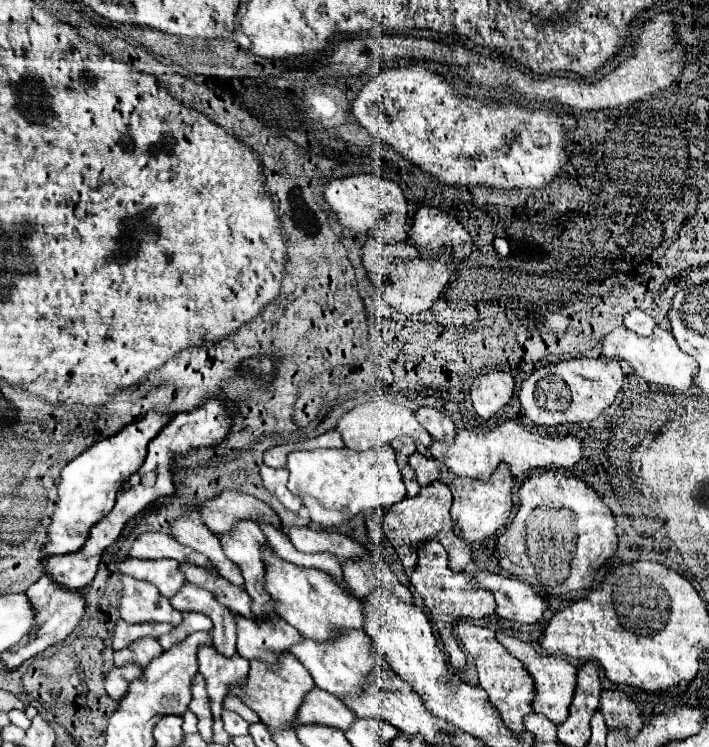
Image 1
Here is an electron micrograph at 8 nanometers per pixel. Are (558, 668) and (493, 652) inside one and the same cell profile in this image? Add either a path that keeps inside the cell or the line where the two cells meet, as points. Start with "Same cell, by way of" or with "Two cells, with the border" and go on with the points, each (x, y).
Two cells, with the border (495, 632), (498, 643), (501, 643), (510, 655), (519, 659), (530, 672), (536, 688), (536, 698), (532, 703)

